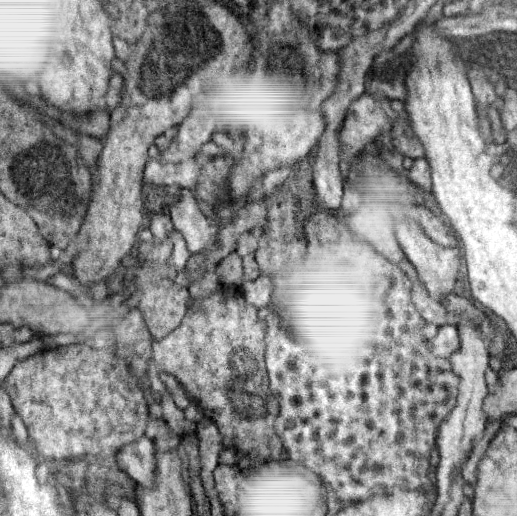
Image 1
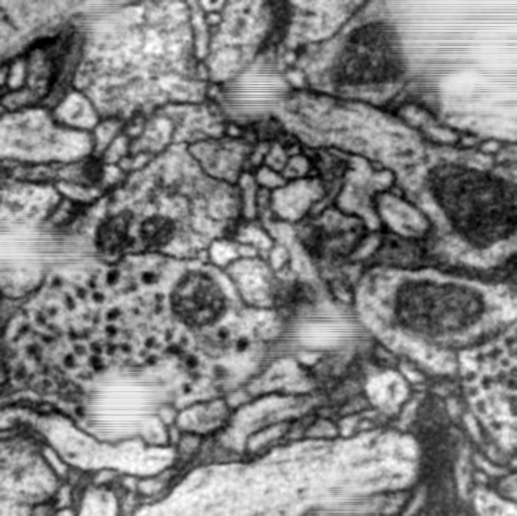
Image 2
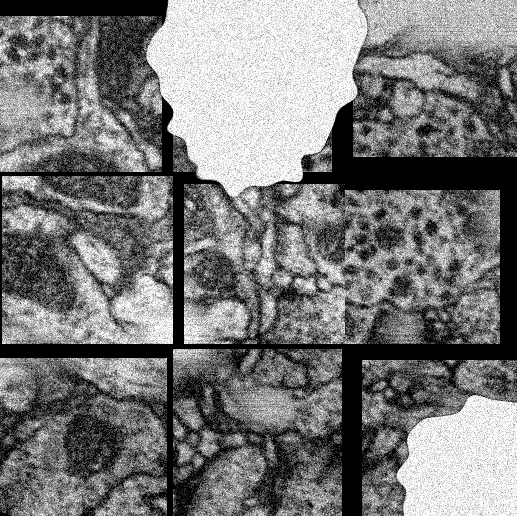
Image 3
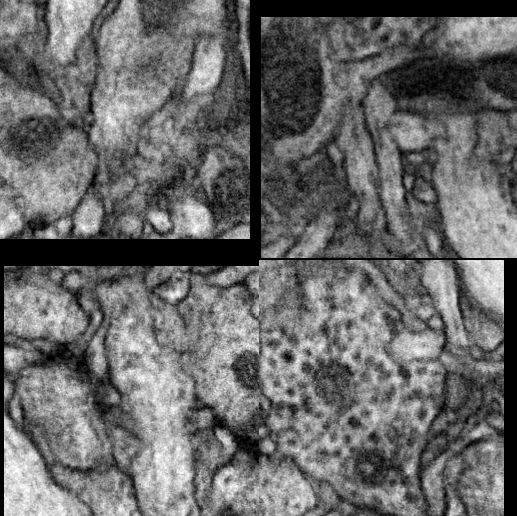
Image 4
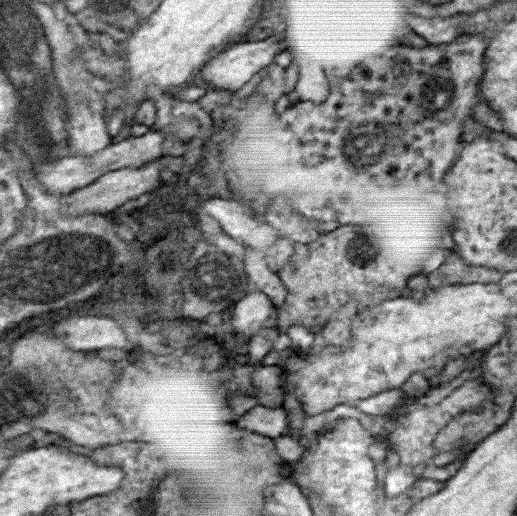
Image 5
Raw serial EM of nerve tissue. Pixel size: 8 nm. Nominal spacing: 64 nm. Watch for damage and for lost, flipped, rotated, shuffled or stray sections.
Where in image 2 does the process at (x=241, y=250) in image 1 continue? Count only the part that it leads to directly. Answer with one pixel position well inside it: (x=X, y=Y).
(x=277, y=256)

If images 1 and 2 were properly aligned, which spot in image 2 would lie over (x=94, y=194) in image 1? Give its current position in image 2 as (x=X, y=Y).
(x=342, y=103)

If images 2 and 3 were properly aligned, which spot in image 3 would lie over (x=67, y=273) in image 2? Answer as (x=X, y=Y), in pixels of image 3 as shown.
(x=432, y=302)

